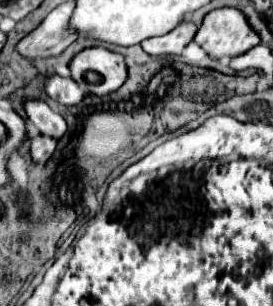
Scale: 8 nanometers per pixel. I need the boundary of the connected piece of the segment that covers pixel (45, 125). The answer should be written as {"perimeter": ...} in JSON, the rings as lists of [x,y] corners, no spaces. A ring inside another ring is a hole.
{"perimeter":[[[27,101],[25,111],[41,135],[61,139],[67,133],[65,119],[59,113],[55,113],[45,101]]]}

